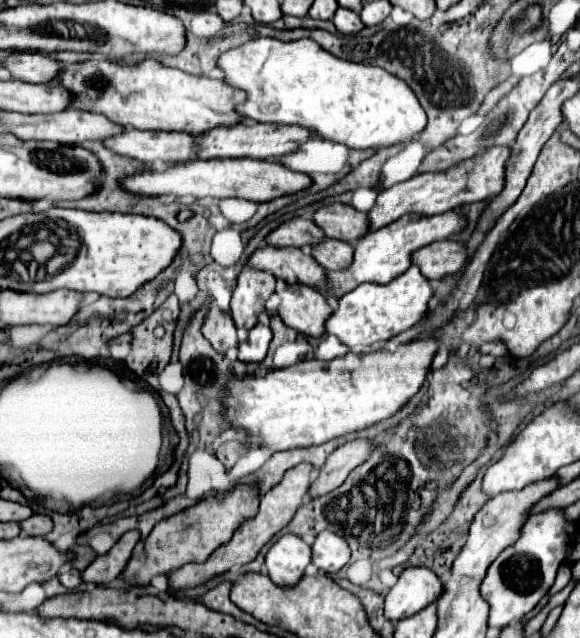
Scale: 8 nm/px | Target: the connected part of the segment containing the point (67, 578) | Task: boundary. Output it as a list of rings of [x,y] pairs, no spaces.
[[[71,570],[71,572],[63,572],[59,574],[59,580],[61,584],[67,588],[67,590],[75,590],[83,580],[81,580],[81,572],[79,570]]]

